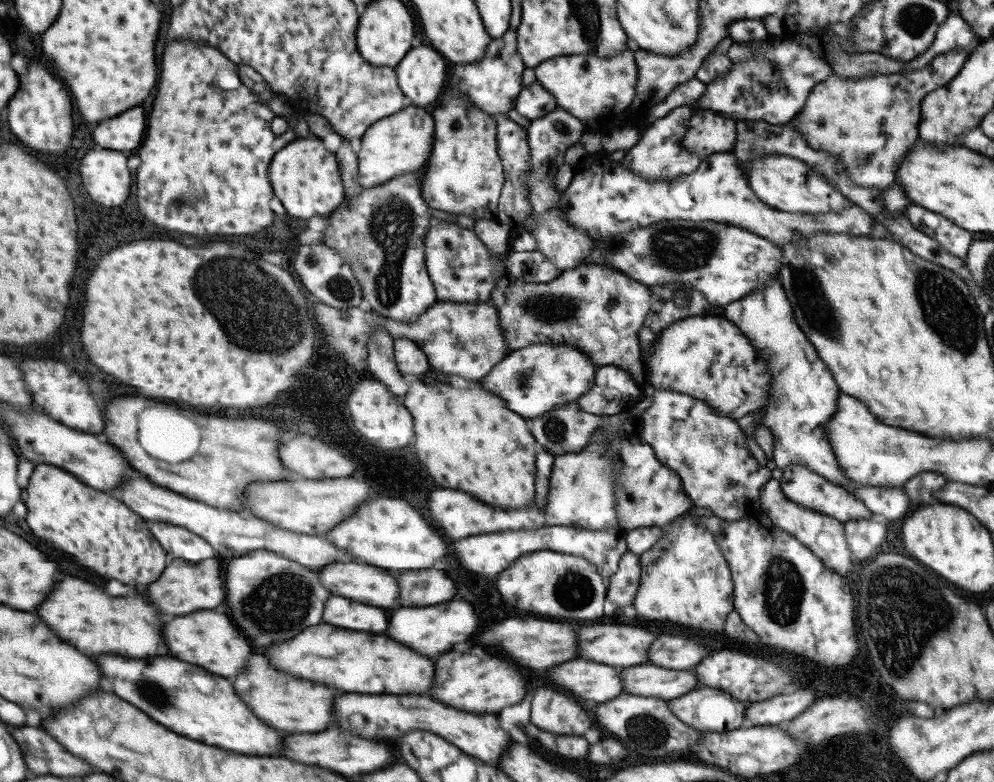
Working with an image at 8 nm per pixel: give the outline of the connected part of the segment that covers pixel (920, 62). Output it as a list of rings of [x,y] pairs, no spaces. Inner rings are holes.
[[[948,13],[938,27],[929,48],[925,49],[913,60],[904,61],[903,71],[922,69],[935,56],[957,50],[972,50],[976,45],[977,36],[972,32],[971,27],[956,13]]]

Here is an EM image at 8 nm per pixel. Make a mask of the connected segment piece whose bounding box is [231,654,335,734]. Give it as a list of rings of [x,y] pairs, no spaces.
[[[259,654],[247,658],[245,668],[235,678],[231,678],[231,684],[235,694],[263,724],[275,730],[281,730],[285,734],[319,732],[333,722],[333,716],[331,716],[331,700],[335,696],[333,688],[325,688],[321,684],[297,680],[281,672],[275,672],[269,666],[269,662]]]

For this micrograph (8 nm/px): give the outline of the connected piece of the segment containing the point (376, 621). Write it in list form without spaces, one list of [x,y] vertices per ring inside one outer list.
[[[339,596],[325,600],[321,622],[357,632],[383,632],[387,626],[387,618],[383,610],[371,608],[367,604],[351,602]]]

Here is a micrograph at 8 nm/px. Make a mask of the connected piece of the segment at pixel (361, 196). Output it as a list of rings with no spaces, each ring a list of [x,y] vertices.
[[[410,172],[361,190],[349,202],[349,206],[341,206],[331,216],[328,215],[330,221],[322,232],[321,242],[332,248],[348,264],[360,286],[362,299],[369,304],[370,310],[402,323],[412,321],[437,301],[424,263],[423,239],[431,215],[421,196],[420,181],[421,172]]]

